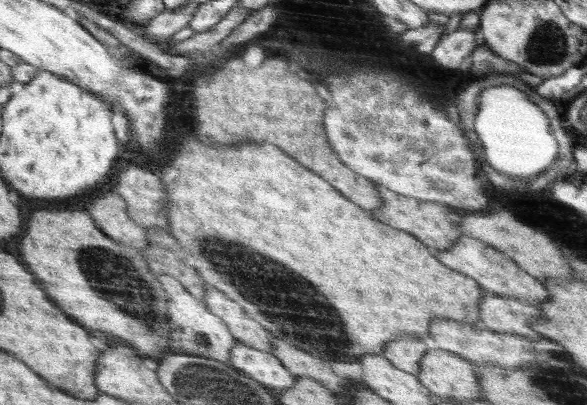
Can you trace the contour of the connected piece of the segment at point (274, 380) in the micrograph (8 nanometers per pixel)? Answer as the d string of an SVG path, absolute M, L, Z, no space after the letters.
M244 343L232 345L228 363L269 388L290 389L296 383L296 376L276 356Z

